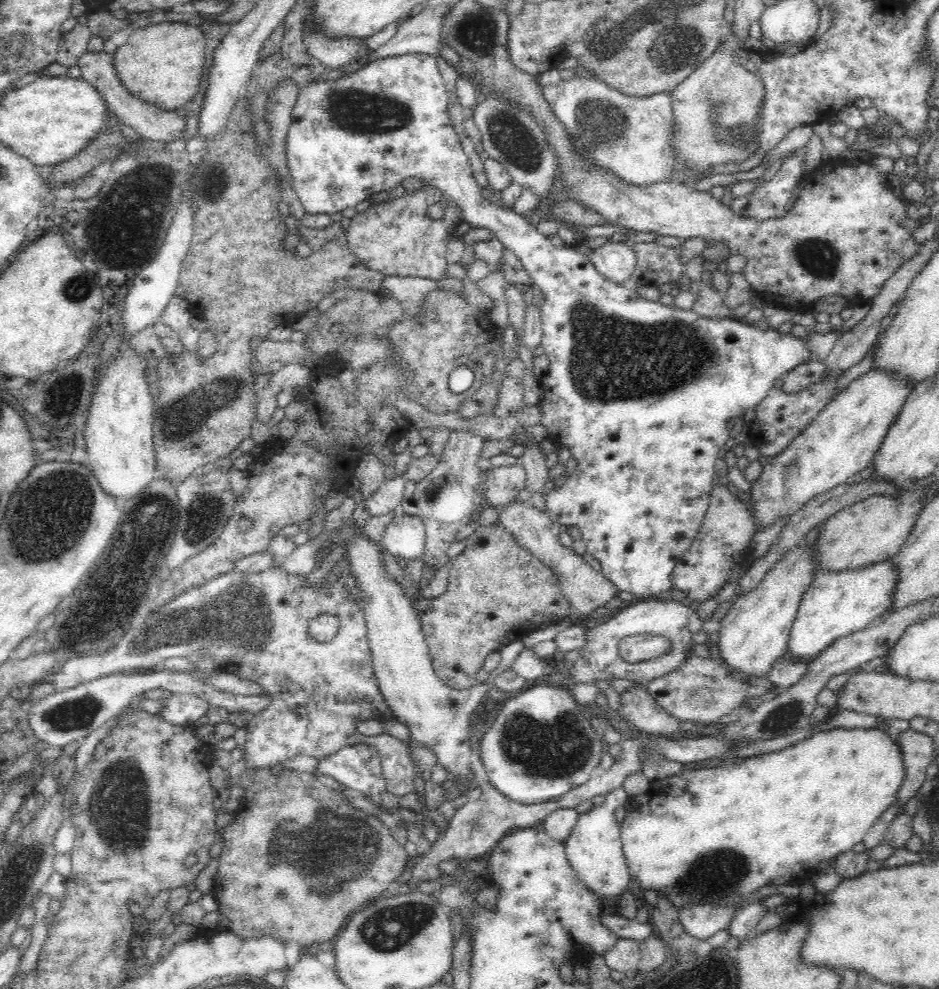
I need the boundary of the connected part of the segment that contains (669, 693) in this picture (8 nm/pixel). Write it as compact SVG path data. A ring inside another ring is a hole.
M692 656L669 674L652 680L645 688L664 711L680 721L692 720L710 724L730 713L736 706L746 702L746 692L752 690L747 682L733 678L722 665L714 660Z

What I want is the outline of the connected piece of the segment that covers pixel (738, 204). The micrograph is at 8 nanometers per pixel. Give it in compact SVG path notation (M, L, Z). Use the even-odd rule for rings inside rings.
M805 149L794 150L780 160L780 168L771 180L756 186L756 190L746 196L732 199L730 209L738 216L754 220L782 217L802 181Z

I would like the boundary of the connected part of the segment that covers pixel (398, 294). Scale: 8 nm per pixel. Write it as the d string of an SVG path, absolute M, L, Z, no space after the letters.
M384 276L380 282L378 294L394 297L404 307L405 316L416 316L424 296L436 287L436 282L429 278L415 276Z

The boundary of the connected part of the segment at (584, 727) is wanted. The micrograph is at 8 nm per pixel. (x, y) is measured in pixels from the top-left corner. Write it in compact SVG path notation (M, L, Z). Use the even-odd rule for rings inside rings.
M563 682L534 686L530 690L522 690L522 694L518 694L516 698L508 698L492 726L486 730L479 746L488 782L498 792L520 804L552 801L584 784L597 772L602 748L605 747L603 737L599 737L594 731L586 712L586 707L576 703L574 697L563 688Z

